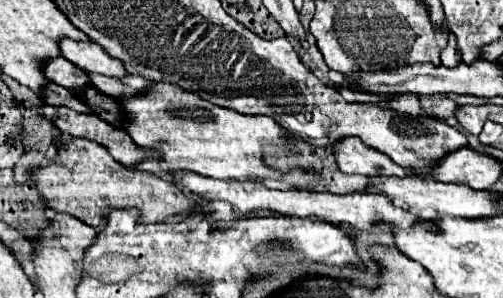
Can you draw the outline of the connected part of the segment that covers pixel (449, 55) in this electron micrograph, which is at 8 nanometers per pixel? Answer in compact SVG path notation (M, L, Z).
M449 33L449 37L447 37L447 47L441 53L441 63L445 67L455 67L455 63L459 63L459 51L457 51L457 43L455 43L453 33Z

